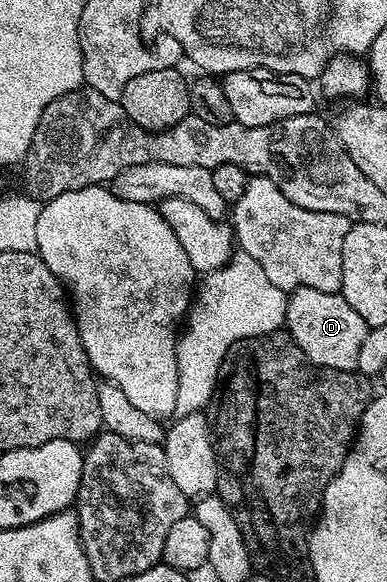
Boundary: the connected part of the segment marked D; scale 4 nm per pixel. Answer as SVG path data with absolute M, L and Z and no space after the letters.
M301 287L288 296L284 330L303 349L309 362L327 371L356 371L359 349L370 333L370 327L347 305L339 293L319 293L319 289Z

